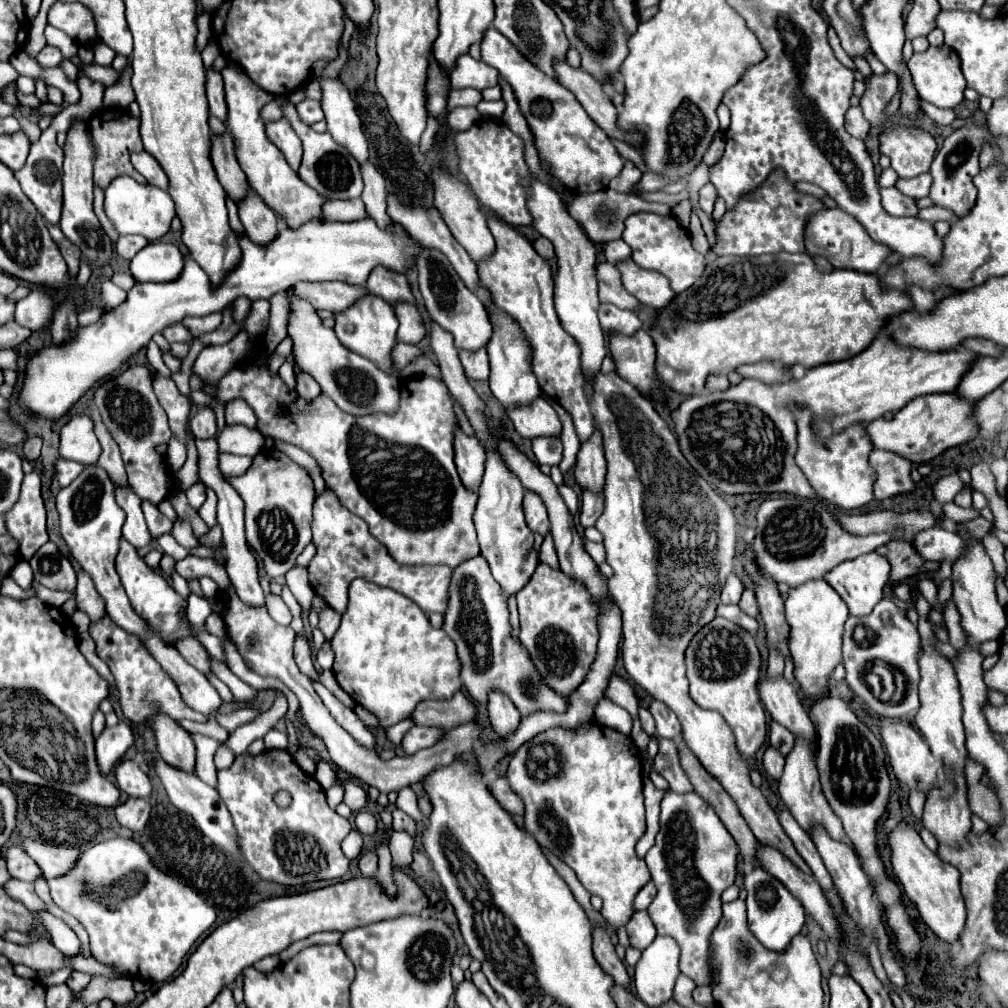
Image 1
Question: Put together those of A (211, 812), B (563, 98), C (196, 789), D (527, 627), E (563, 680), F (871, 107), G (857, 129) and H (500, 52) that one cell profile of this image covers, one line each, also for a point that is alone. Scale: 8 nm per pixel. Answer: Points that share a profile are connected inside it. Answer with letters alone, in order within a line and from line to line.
A C
B H
D E
F
G

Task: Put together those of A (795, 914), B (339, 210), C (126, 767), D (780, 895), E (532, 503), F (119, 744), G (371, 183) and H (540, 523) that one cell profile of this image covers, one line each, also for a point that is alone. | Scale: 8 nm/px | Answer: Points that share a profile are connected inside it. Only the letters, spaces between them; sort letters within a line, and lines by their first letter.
A D
B
C
E H
F
G

